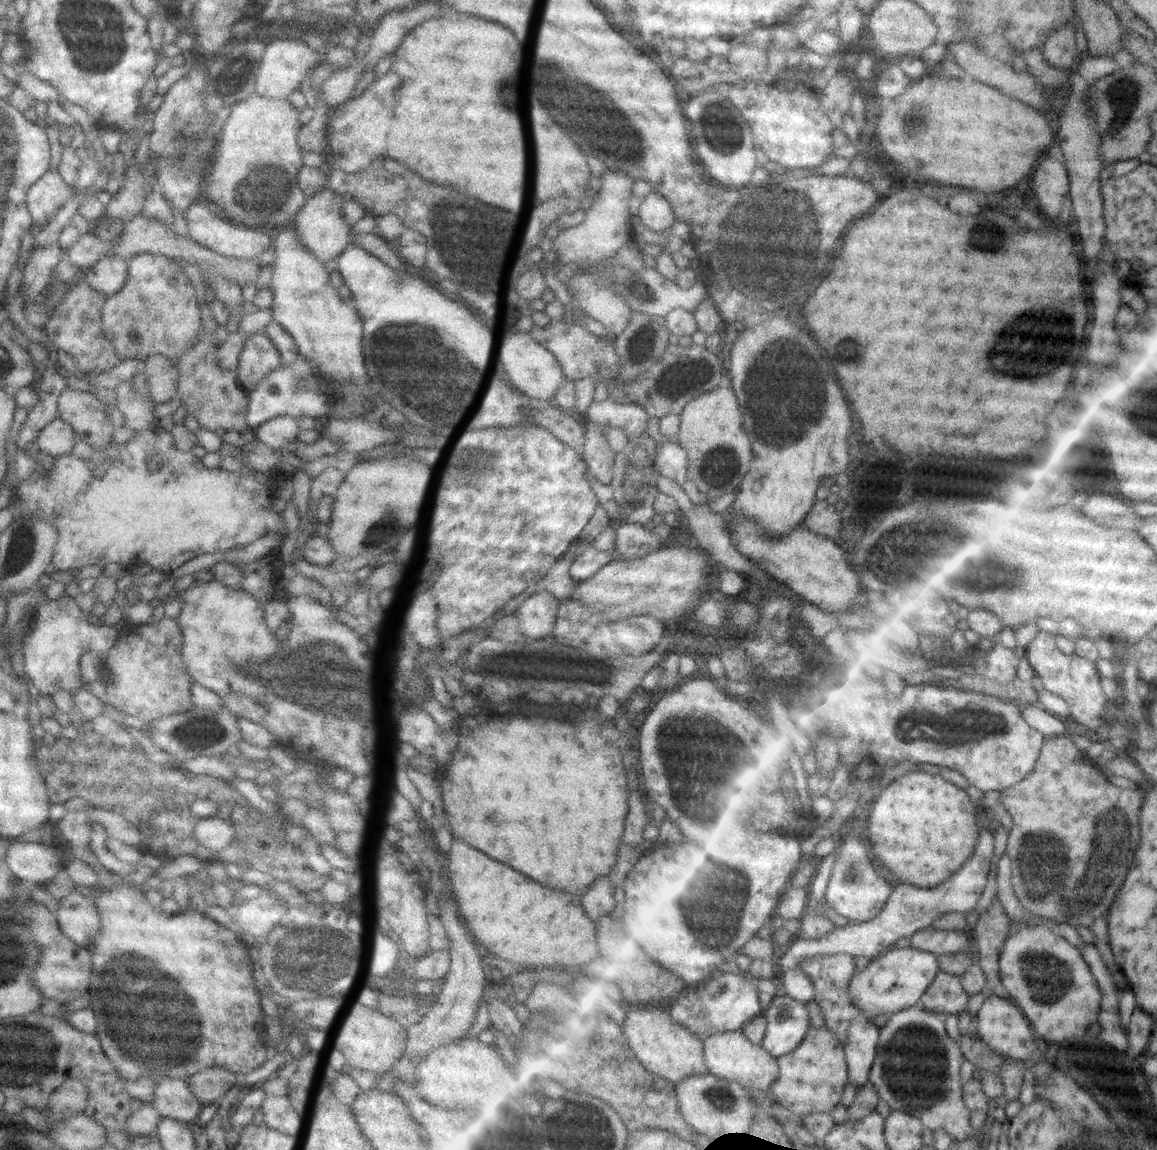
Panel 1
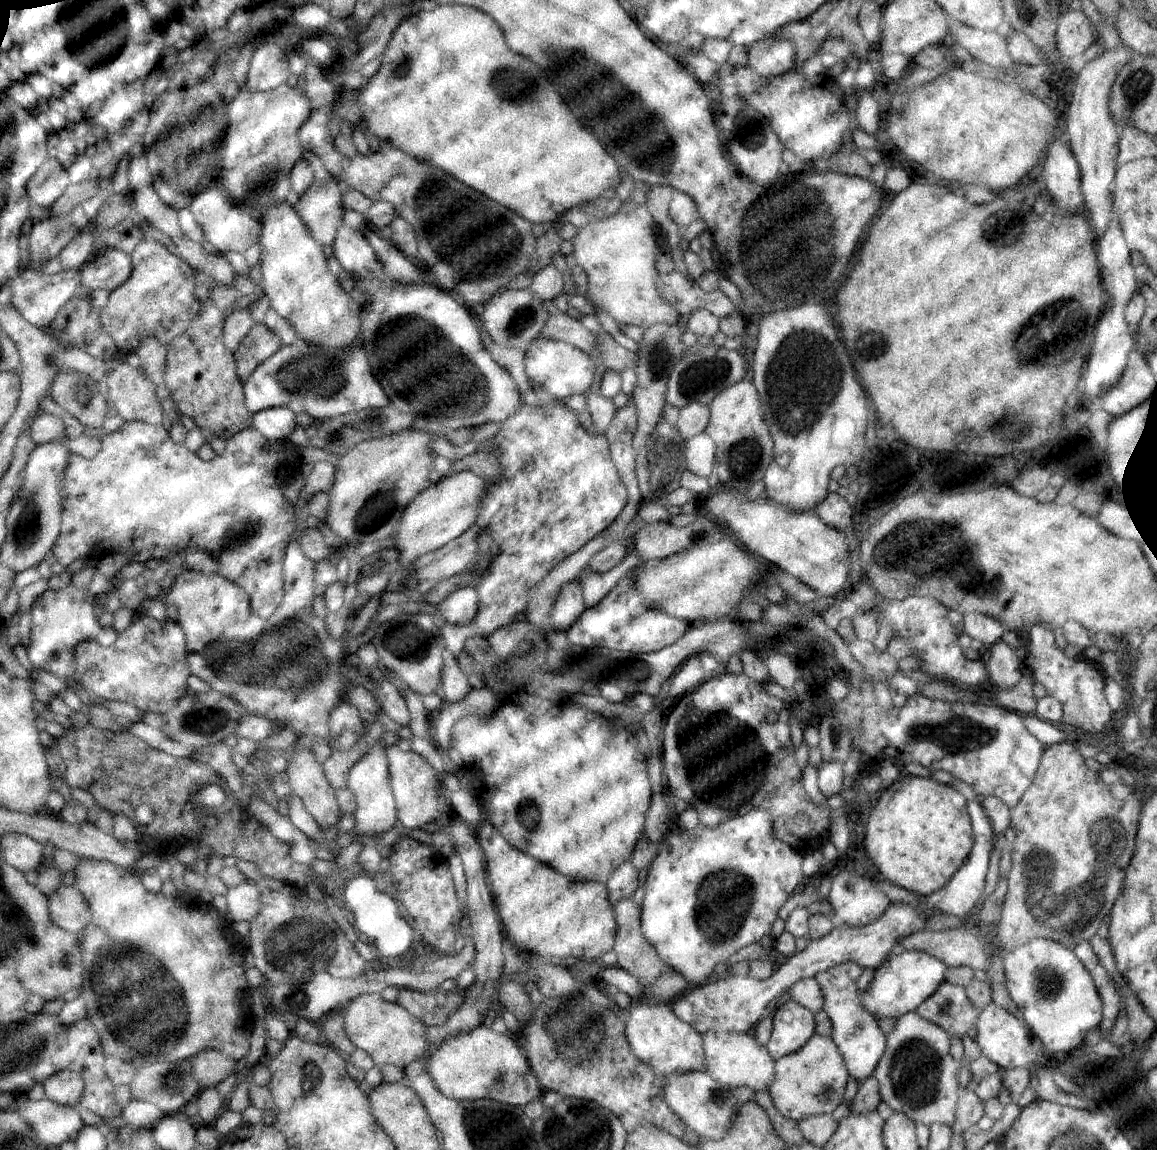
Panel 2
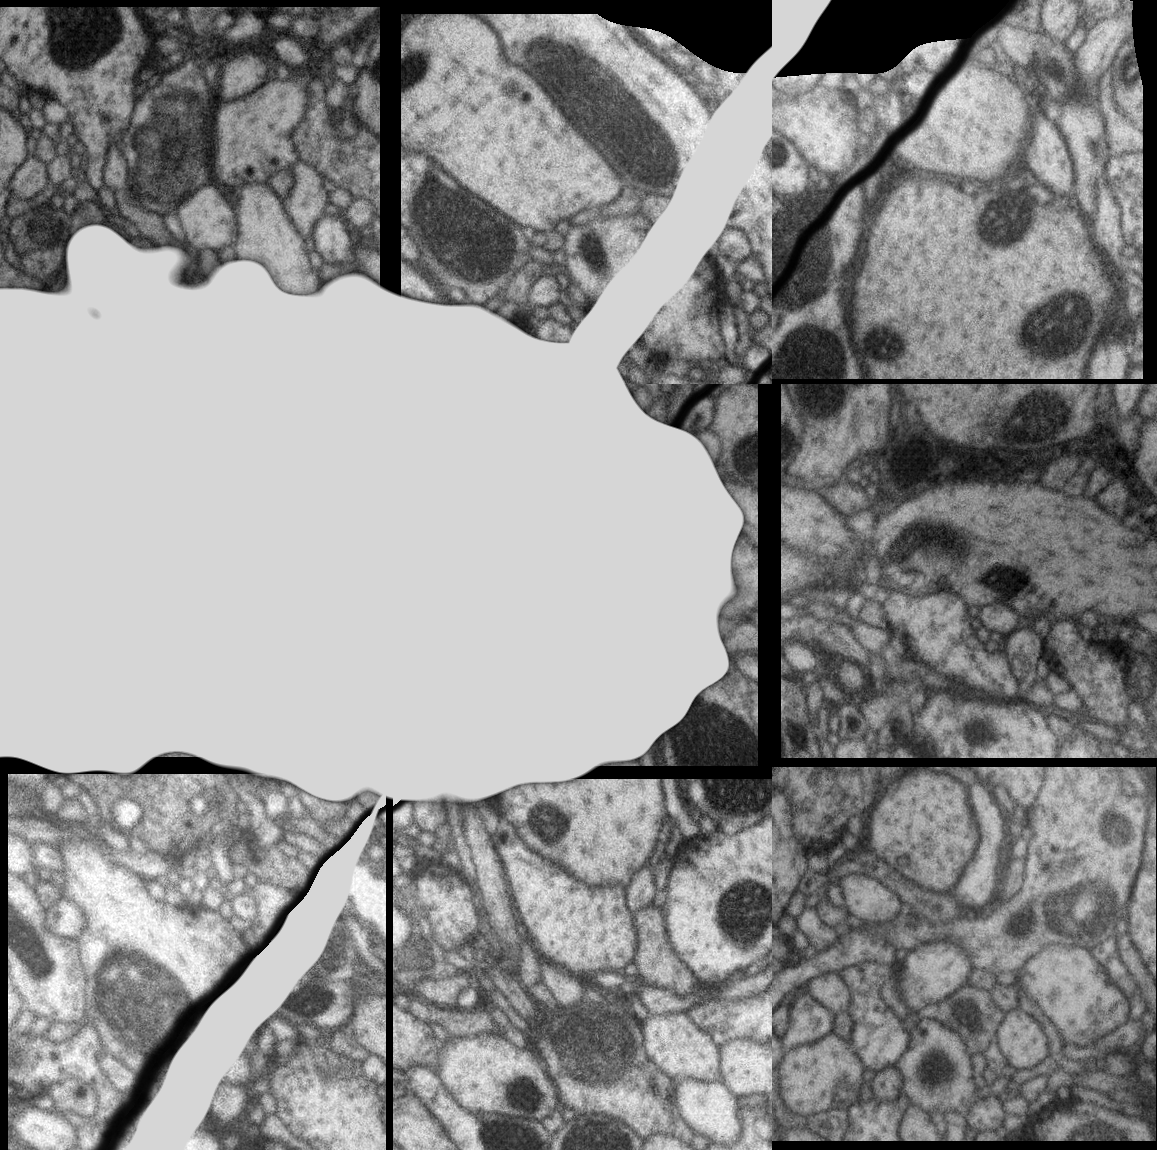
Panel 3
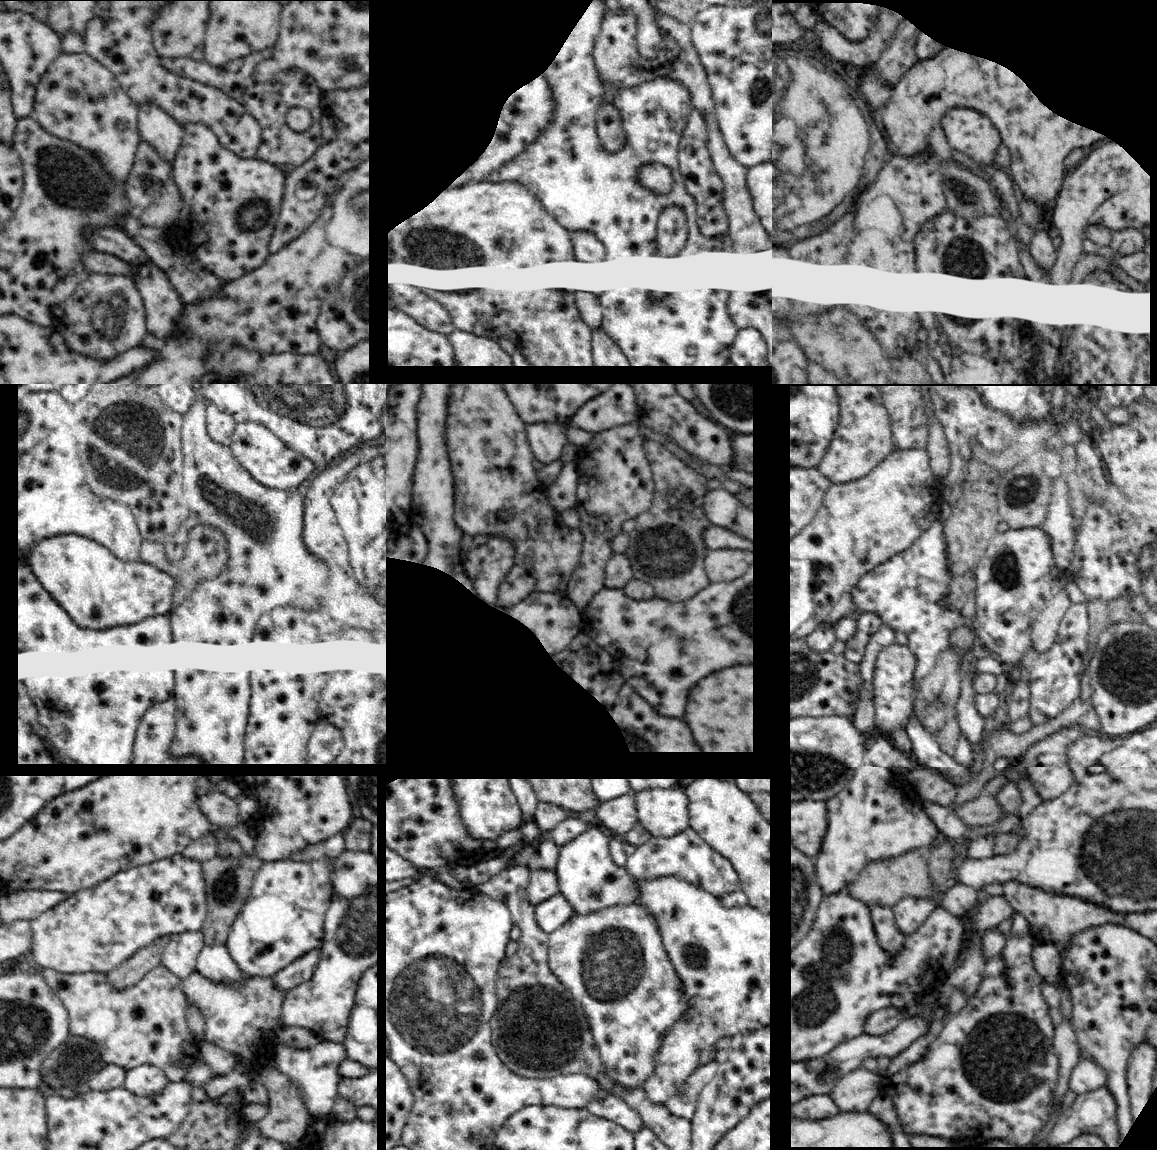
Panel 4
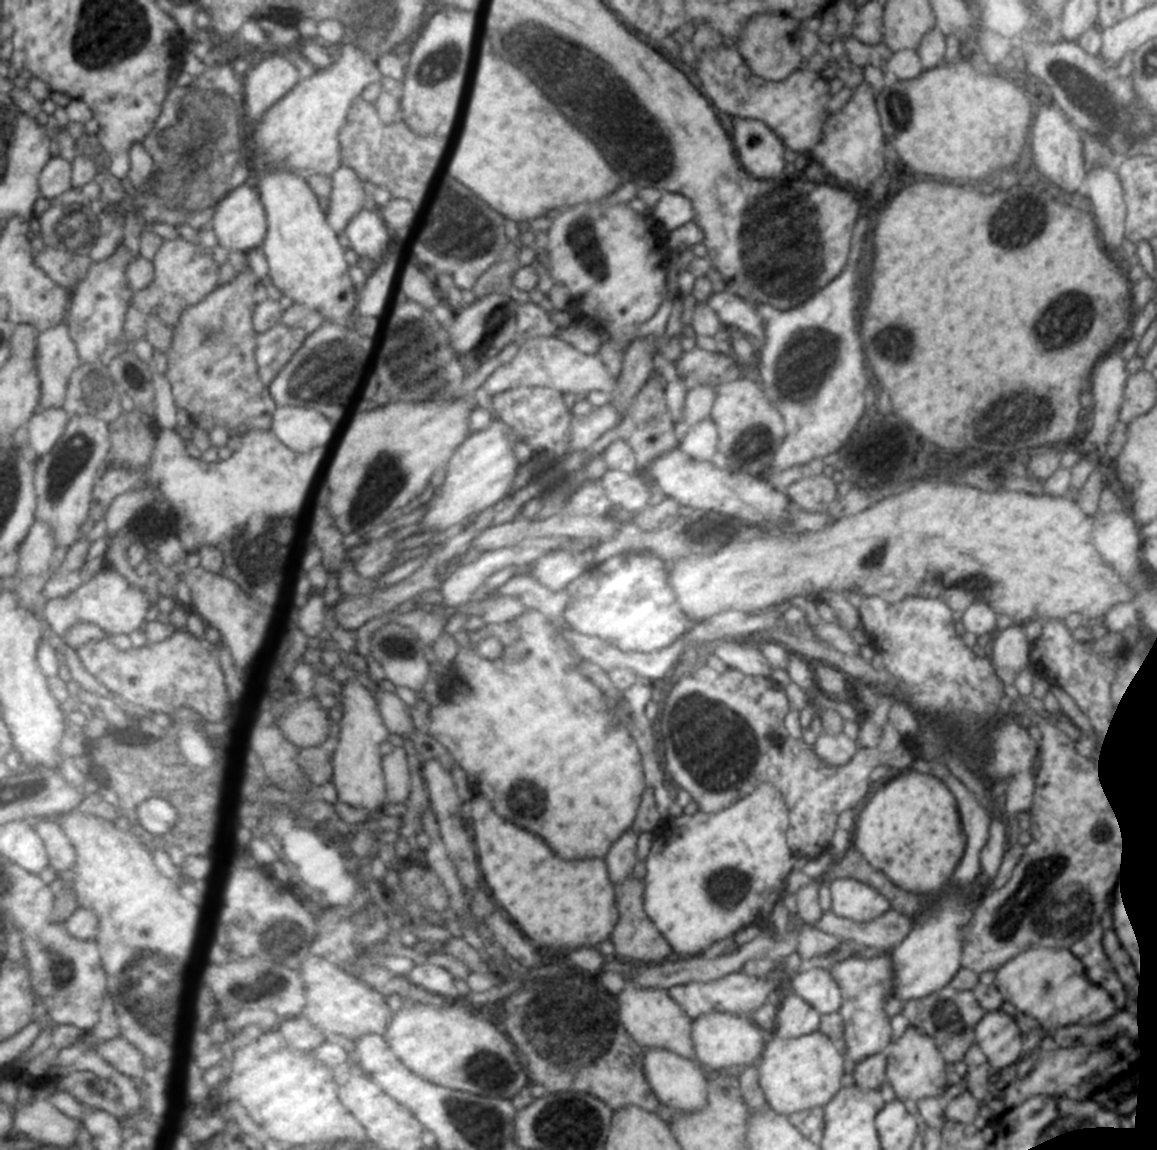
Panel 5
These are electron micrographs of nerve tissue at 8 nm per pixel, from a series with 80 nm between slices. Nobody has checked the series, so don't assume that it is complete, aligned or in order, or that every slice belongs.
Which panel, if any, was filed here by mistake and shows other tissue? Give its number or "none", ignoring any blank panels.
4

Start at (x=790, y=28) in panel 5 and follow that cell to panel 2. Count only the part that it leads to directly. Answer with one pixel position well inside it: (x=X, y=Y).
(x=769, y=57)

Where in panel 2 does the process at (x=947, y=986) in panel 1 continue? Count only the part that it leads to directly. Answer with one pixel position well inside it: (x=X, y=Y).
(x=949, y=1008)

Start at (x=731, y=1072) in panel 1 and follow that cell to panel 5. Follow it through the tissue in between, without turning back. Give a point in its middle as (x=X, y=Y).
(x=722, y=1040)

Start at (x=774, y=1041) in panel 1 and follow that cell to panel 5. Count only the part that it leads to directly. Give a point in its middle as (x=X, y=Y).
(x=796, y=1018)

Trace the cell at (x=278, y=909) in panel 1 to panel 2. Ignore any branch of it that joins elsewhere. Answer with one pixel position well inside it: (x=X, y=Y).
(x=244, y=903)

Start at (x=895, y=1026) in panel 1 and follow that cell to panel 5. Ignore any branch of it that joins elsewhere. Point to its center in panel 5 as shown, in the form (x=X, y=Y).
(x=916, y=1069)

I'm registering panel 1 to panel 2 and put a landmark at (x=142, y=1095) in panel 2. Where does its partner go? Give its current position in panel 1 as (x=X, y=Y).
(x=151, y=1104)

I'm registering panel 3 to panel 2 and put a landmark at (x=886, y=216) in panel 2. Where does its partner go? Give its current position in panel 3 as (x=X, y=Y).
(x=880, y=212)

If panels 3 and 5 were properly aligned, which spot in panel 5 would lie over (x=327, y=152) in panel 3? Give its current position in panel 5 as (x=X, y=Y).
(x=363, y=156)

